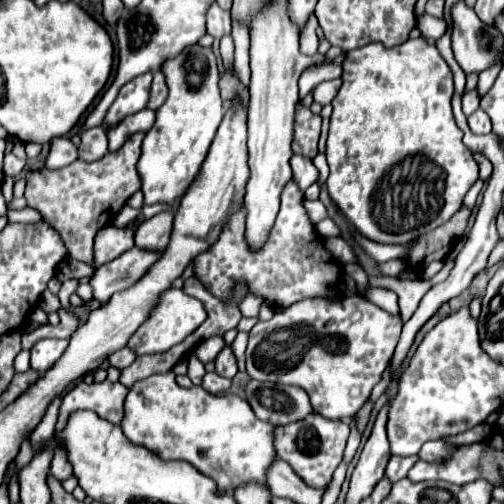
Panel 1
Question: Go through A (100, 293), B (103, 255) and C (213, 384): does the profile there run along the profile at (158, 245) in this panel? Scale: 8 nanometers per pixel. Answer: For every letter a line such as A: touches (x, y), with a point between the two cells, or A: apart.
A: touches (146, 249)
B: touches (133, 237)
C: apart

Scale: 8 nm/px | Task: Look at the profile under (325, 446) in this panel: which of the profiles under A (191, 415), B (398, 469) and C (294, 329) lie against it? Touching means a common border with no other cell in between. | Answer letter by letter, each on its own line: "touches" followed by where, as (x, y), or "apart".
A: touches (272, 442)
B: apart
C: touches (329, 418)

